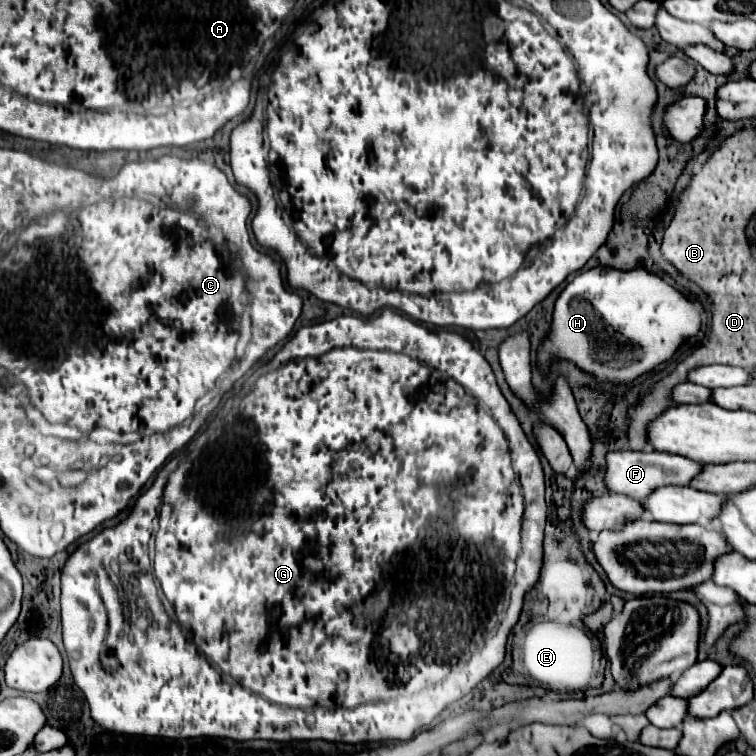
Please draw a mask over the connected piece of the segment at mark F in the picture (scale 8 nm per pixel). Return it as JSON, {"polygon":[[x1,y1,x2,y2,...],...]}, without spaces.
{"polygon":[[622,450,622,452,608,452,606,456,608,470,606,470,606,484,612,492,630,496,634,500,644,500,644,496,650,496,650,490,662,488,662,486,690,486,690,480,702,472,702,464,688,460,678,454,668,452,656,452,656,450]]}

